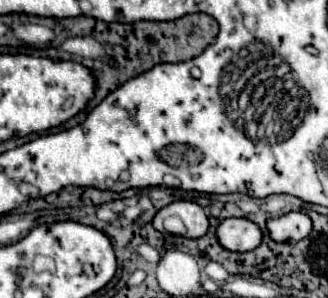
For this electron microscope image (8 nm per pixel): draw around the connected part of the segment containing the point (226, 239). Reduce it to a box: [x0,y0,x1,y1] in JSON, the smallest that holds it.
[217,218,261,252]

